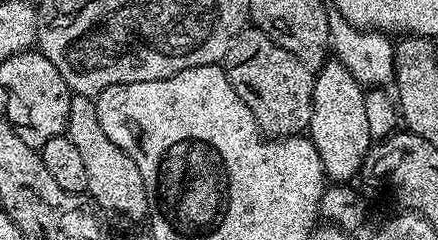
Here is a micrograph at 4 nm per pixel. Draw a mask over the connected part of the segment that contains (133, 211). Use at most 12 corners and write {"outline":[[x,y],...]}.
{"outline":[[71,96],[65,136],[99,210],[149,214],[140,167],[100,127],[95,98]]}

